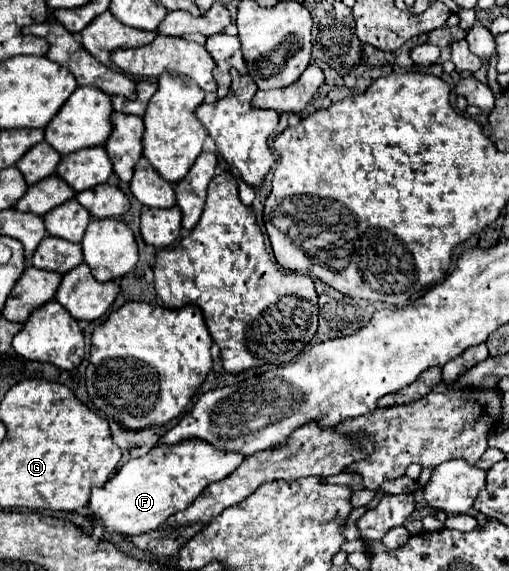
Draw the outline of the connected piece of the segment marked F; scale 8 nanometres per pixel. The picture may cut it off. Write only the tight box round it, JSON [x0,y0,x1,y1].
[91,440,243,536]

